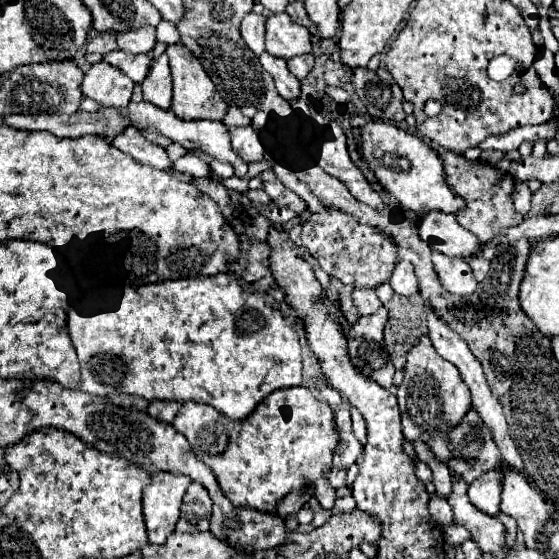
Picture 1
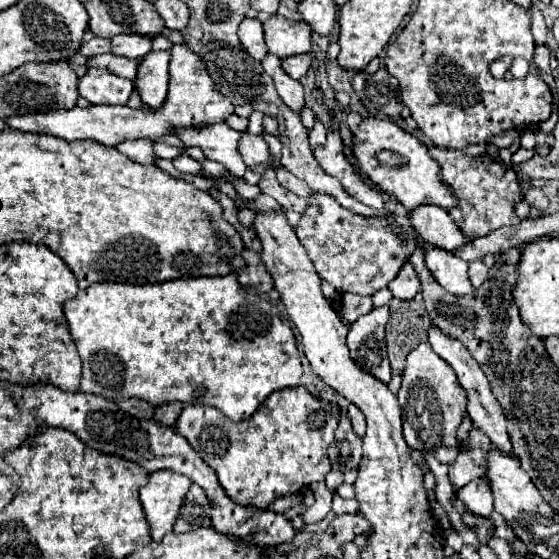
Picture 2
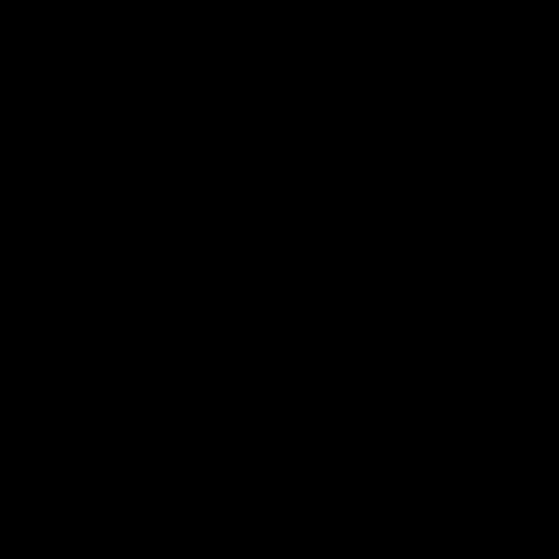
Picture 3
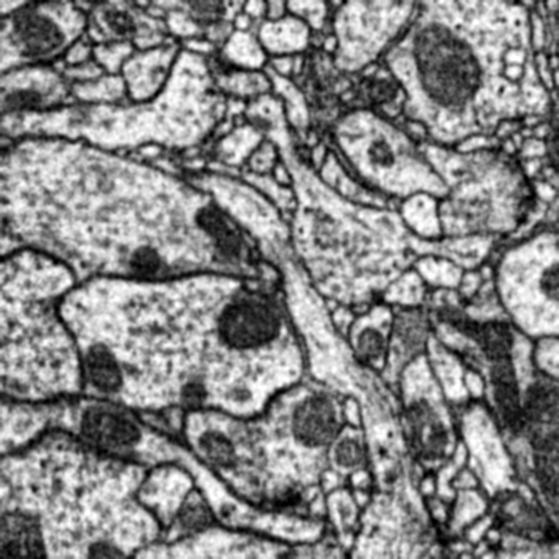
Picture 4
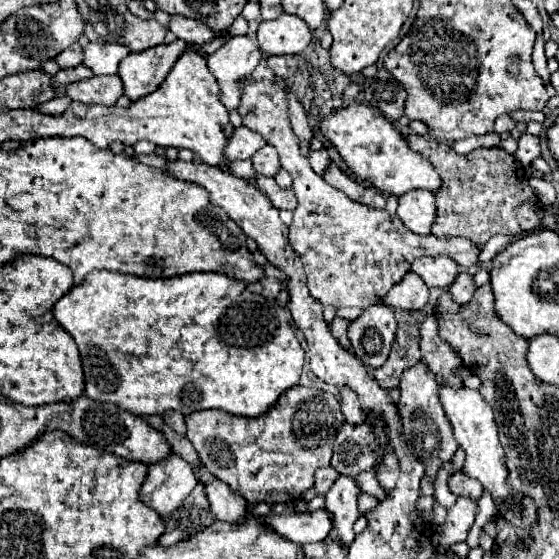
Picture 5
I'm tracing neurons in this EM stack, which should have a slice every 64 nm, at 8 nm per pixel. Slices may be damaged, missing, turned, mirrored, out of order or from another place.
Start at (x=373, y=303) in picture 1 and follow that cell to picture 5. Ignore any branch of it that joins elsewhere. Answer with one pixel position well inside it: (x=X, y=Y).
(x=339, y=327)

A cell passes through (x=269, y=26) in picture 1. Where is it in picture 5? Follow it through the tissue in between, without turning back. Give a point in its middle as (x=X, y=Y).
(x=287, y=34)

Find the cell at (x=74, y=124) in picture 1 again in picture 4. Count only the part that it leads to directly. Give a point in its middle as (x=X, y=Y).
(x=183, y=115)

